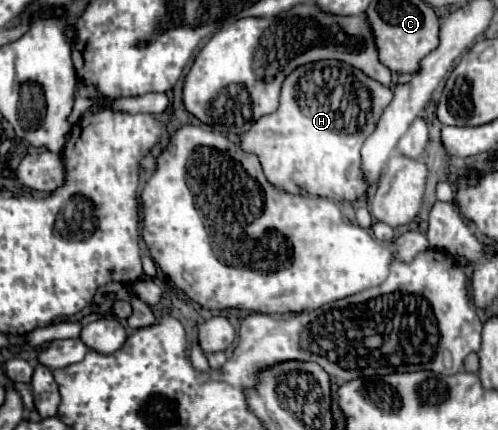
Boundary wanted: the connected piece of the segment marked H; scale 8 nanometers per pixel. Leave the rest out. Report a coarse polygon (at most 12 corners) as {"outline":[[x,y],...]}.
{"outline":[[321,60],[241,136],[285,192],[359,200],[393,92]]}

